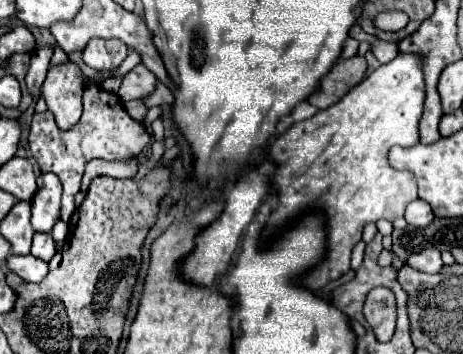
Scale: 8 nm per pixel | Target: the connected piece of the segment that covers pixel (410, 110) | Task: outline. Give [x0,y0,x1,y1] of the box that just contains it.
[267,54,425,290]

